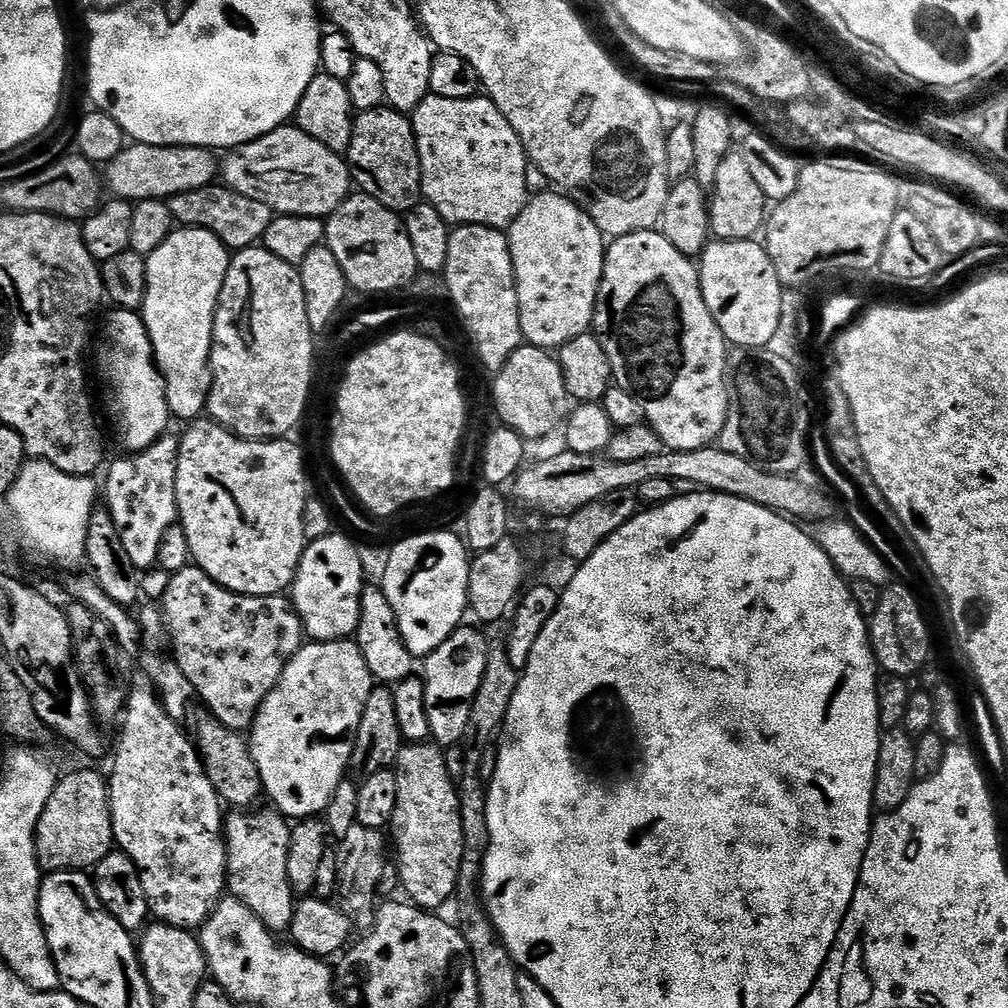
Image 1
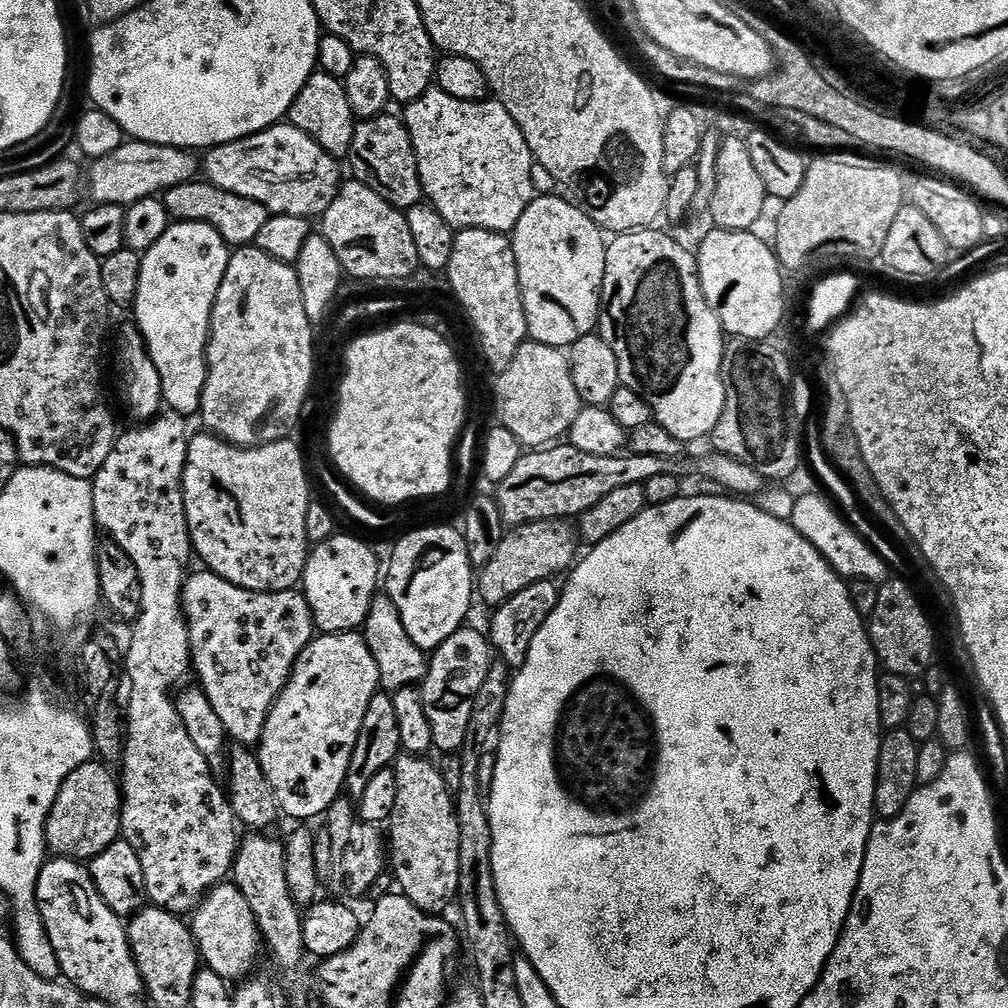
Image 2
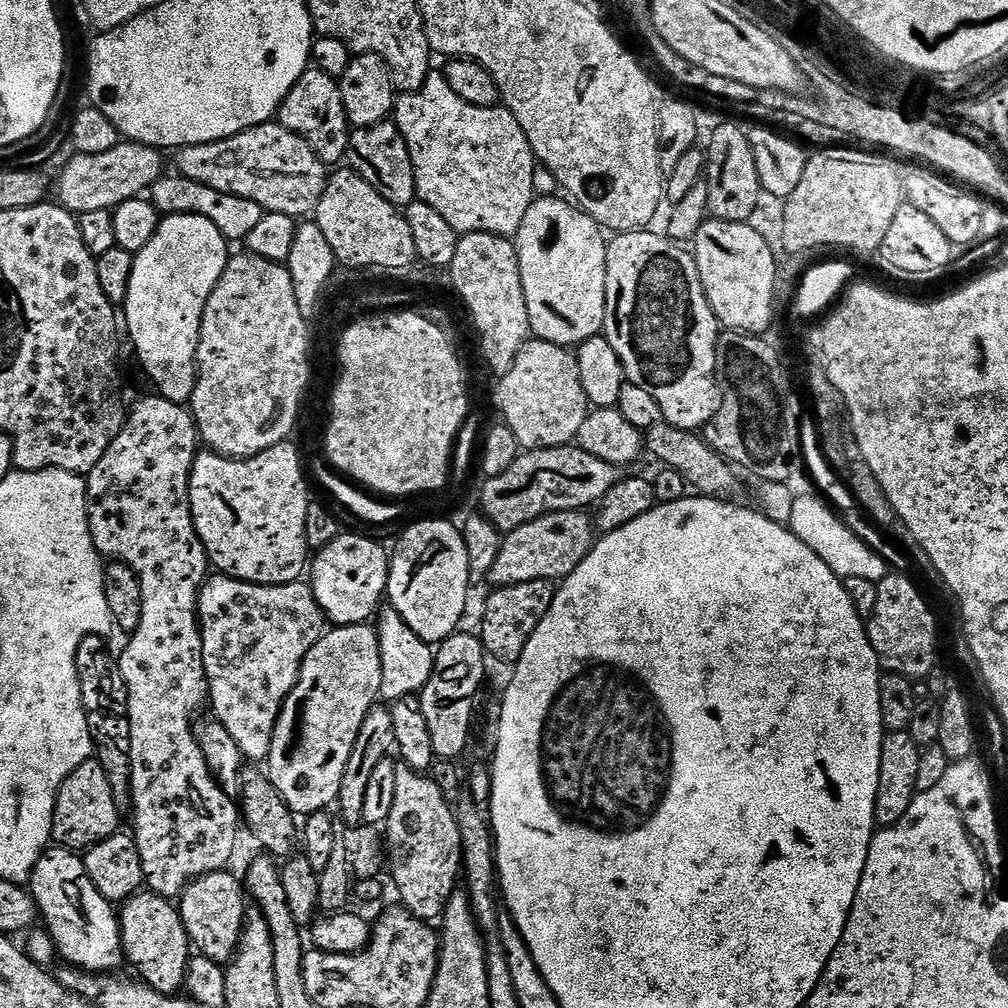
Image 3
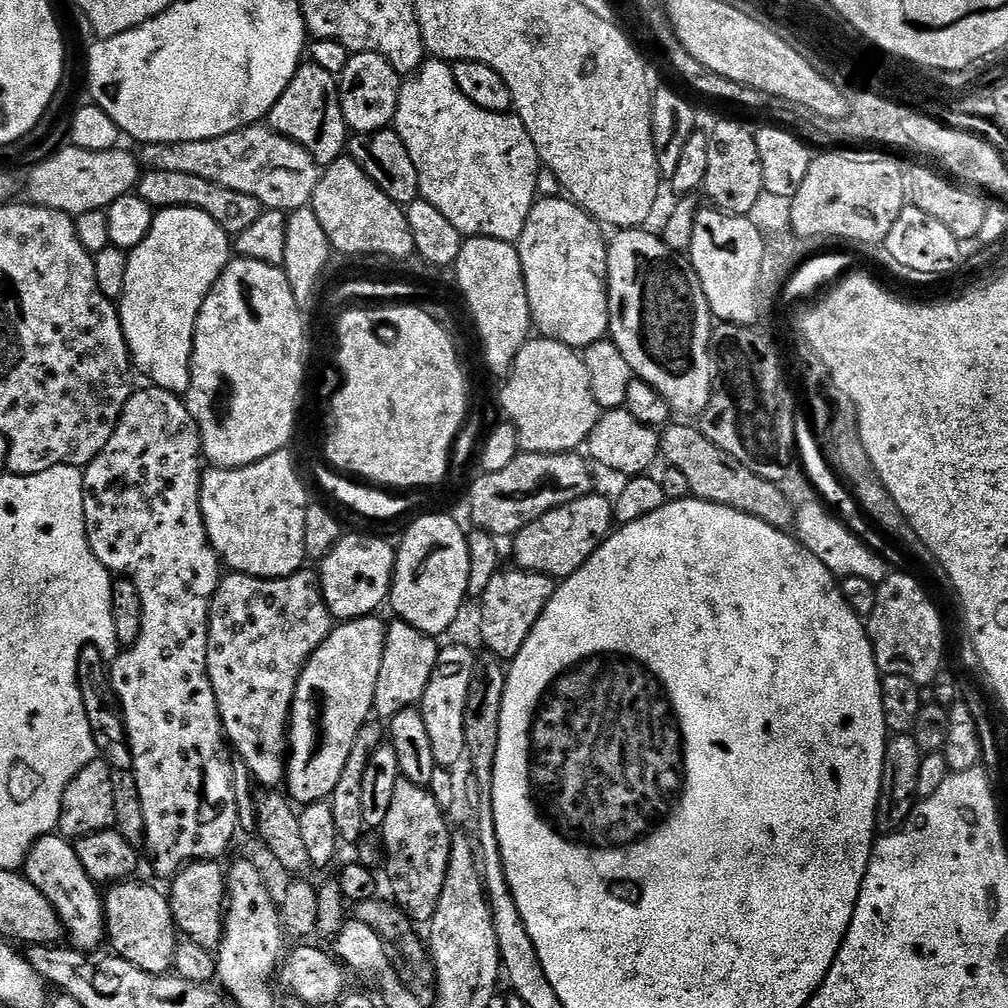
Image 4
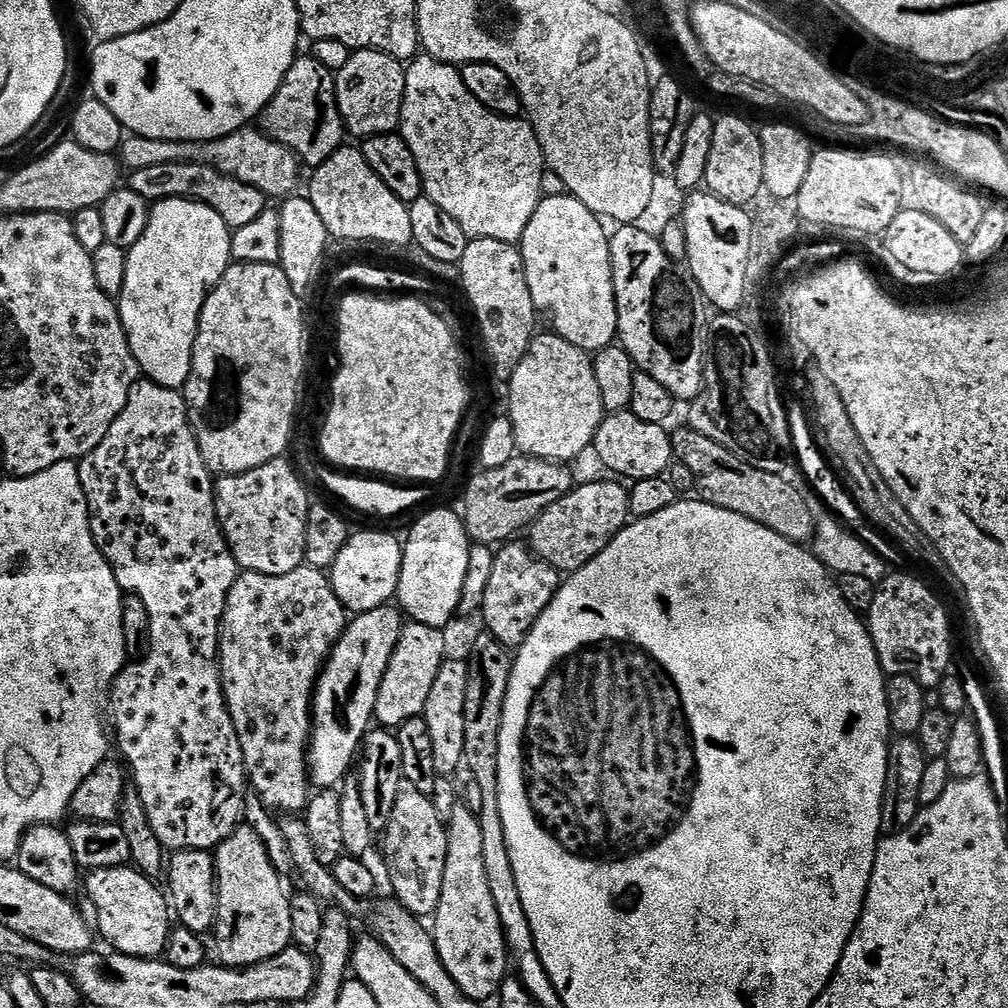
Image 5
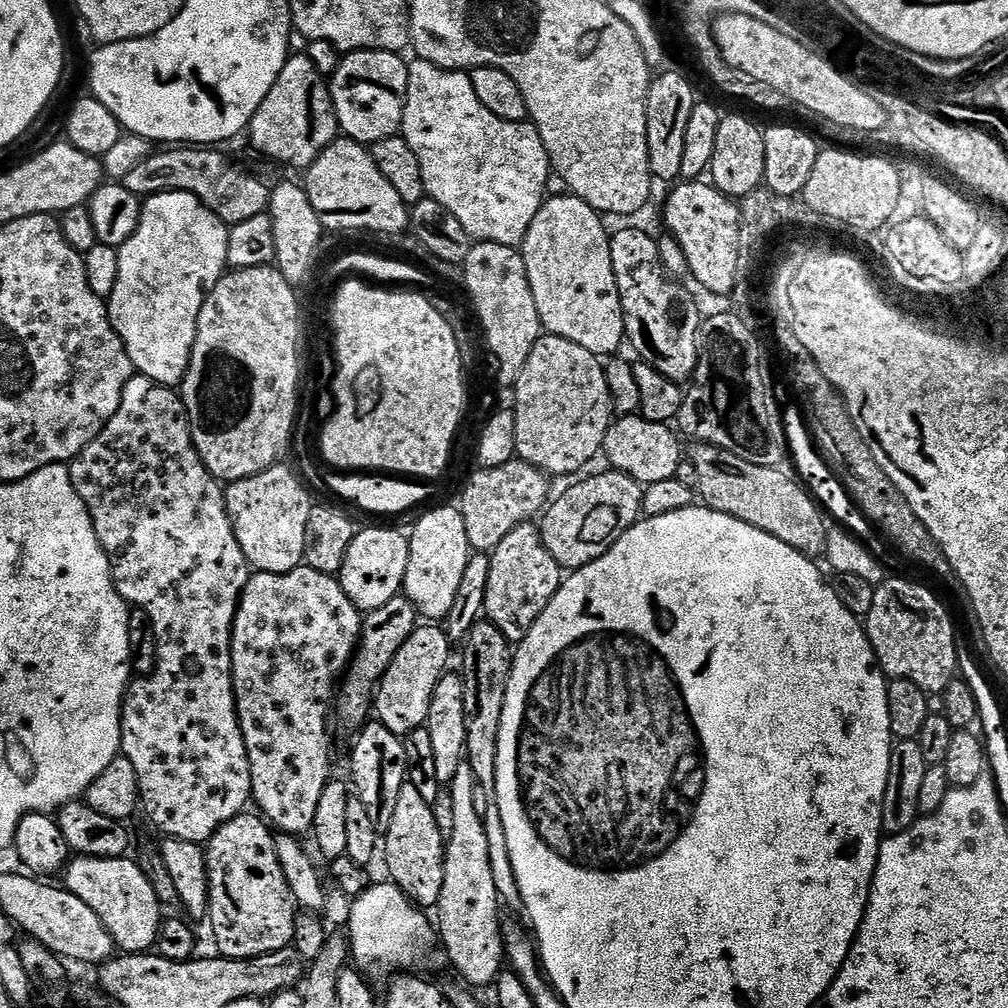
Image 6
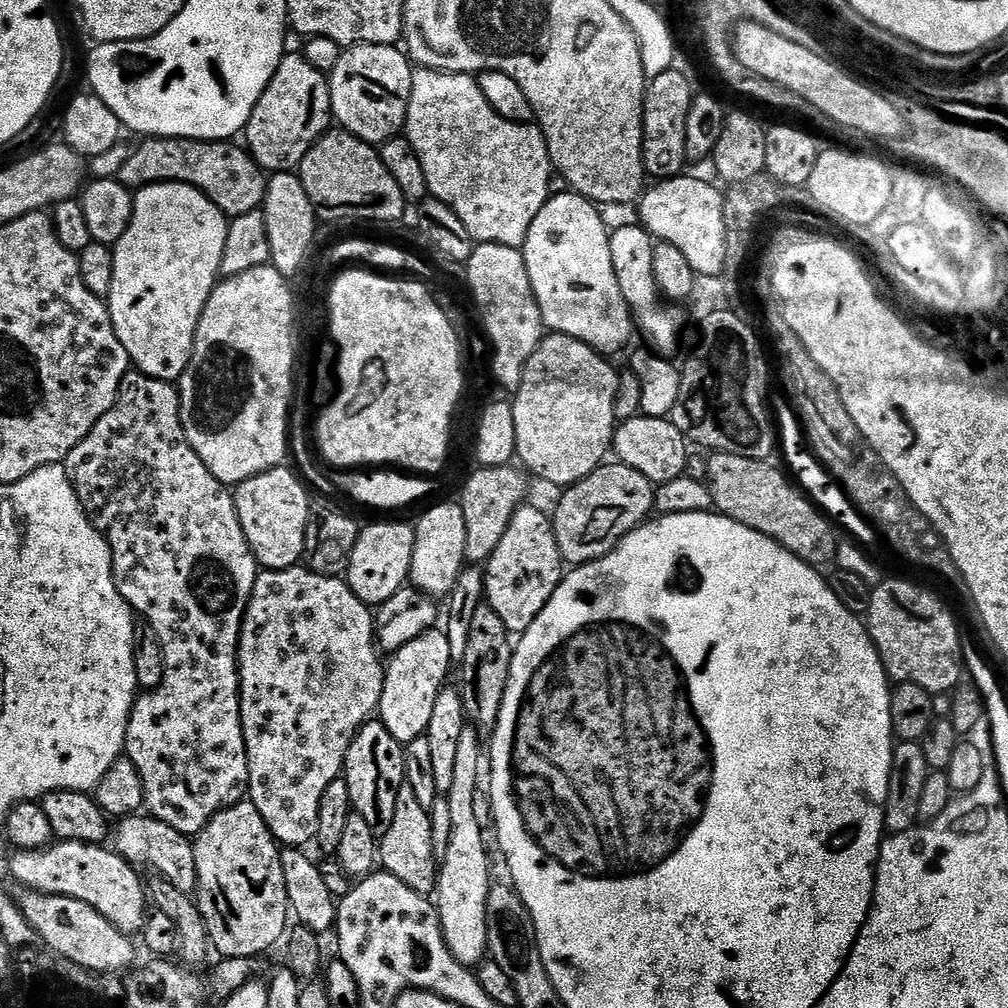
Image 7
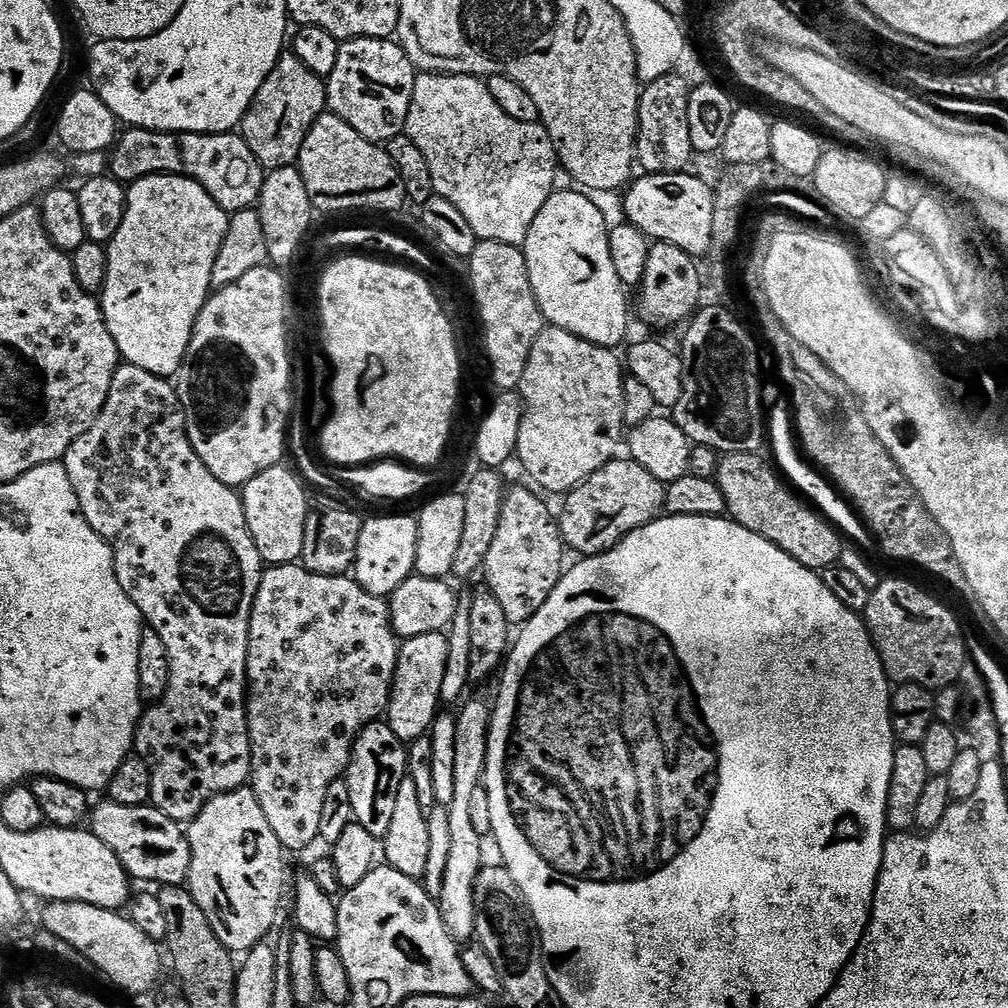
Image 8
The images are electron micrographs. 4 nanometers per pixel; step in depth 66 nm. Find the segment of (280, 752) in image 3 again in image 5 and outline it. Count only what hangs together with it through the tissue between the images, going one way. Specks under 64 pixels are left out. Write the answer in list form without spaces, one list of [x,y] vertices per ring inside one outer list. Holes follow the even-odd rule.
[[[391,603],[383,604],[381,608],[369,612],[353,615],[328,655],[328,660],[320,671],[320,677],[316,679],[316,691],[312,693],[312,735],[308,741],[308,779],[317,789],[336,788],[344,777],[349,775],[351,768],[348,767],[351,764],[353,767],[361,751],[364,737],[368,735],[370,725],[373,723],[378,690],[382,686],[386,666],[390,666],[394,646],[398,646],[400,631],[404,629],[405,623],[401,609]]]

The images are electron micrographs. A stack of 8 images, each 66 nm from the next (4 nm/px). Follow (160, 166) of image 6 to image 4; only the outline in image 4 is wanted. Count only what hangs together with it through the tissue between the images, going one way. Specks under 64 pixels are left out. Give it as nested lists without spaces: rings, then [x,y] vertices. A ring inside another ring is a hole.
[[[167,170],[145,171],[140,177],[138,194],[153,210],[162,208],[202,210],[210,214],[210,218],[214,218],[214,222],[218,222],[218,226],[222,226],[222,230],[232,238],[240,236],[242,230],[258,222],[258,218],[266,210],[264,205],[258,202],[258,198],[250,198],[250,194],[238,194],[234,190],[226,190],[226,186],[206,182],[206,178],[198,178],[195,174],[182,174],[182,172]]]

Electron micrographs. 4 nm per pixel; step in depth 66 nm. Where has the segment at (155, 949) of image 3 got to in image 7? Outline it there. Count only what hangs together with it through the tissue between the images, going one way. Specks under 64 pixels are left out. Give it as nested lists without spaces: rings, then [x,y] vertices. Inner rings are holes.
[[[61,840],[47,848],[41,848],[39,852],[17,851],[15,855],[12,860],[12,876],[18,883],[25,884],[25,889],[45,892],[51,896],[69,896],[78,902],[86,902],[86,906],[94,906],[94,910],[98,910],[102,918],[106,918],[119,932],[129,938],[135,937],[135,932],[136,935],[143,933],[150,915],[150,897],[145,881],[140,881],[140,876],[136,873],[139,871],[111,847]]]

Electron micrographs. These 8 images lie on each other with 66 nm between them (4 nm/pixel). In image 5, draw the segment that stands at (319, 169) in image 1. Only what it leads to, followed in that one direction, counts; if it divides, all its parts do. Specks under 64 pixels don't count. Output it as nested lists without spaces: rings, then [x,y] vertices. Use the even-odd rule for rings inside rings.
[[[252,126],[239,128],[229,136],[217,140],[163,140],[132,134],[120,143],[118,160],[129,173],[146,170],[150,166],[163,166],[166,162],[208,164],[230,178],[238,178],[238,182],[246,182],[246,186],[262,190],[262,194],[269,198],[287,198],[293,195],[299,189],[296,187],[300,184],[302,171],[300,159],[289,148],[274,142],[263,131]]]

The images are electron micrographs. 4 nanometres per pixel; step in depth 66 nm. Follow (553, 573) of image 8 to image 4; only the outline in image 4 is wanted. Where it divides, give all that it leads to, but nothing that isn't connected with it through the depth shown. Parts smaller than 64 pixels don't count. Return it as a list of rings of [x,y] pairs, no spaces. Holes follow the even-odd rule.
[[[515,566],[505,567],[490,578],[490,586],[478,598],[480,604],[480,640],[487,651],[501,662],[510,662],[526,646],[538,618],[556,593],[557,581],[543,572],[526,572]]]

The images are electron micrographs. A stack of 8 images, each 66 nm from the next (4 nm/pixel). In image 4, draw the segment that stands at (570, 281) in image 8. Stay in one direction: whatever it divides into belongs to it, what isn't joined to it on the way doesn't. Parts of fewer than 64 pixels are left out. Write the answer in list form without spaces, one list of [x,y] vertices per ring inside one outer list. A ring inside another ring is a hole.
[[[568,198],[537,199],[536,205],[530,210],[530,218],[526,218],[526,226],[522,230],[518,241],[518,251],[522,262],[522,274],[526,282],[526,294],[532,311],[532,323],[538,329],[541,337],[557,340],[566,346],[583,350],[589,348],[594,342],[605,339],[608,336],[608,245],[606,236],[603,236],[601,225],[593,220],[579,204]]]

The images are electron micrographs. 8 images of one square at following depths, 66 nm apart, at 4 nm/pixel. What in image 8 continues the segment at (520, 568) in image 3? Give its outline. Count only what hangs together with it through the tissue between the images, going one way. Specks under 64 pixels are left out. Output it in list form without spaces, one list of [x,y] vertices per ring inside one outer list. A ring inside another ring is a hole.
[[[614,458],[602,466],[588,480],[563,497],[564,509],[558,512],[560,533],[565,545],[581,557],[608,552],[624,536],[649,524],[664,512],[665,484],[646,466],[638,466],[631,458]]]

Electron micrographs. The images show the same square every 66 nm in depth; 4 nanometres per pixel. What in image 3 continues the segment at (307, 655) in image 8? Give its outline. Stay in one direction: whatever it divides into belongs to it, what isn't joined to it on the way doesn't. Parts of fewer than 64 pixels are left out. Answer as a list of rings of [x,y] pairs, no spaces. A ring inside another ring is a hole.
[[[212,574],[203,581],[200,589],[200,633],[202,634],[202,658],[204,659],[204,669],[208,679],[208,698],[210,701],[211,715],[214,719],[226,728],[231,738],[237,743],[238,750],[241,751],[243,759],[267,761],[270,754],[270,742],[274,738],[274,726],[280,717],[280,711],[284,705],[284,700],[292,693],[294,686],[300,677],[302,662],[306,654],[315,644],[324,637],[326,631],[326,617],[324,611],[318,606],[318,602],[312,593],[311,583],[297,582],[294,584],[251,584],[245,580],[236,580],[232,576],[223,574]]]

